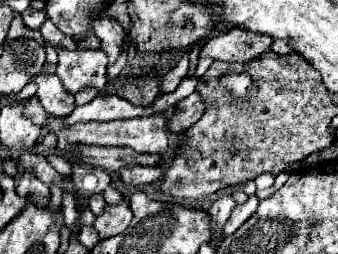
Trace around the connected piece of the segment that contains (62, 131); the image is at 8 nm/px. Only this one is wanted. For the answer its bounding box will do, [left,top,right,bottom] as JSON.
[25,96,169,154]

